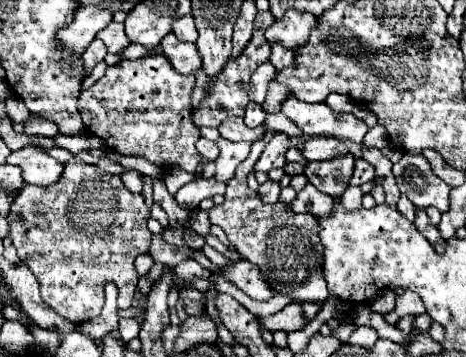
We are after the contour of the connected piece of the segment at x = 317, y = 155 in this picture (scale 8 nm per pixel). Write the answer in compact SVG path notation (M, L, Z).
M306 137L300 153L306 161L326 161L348 153L348 147L334 137Z

